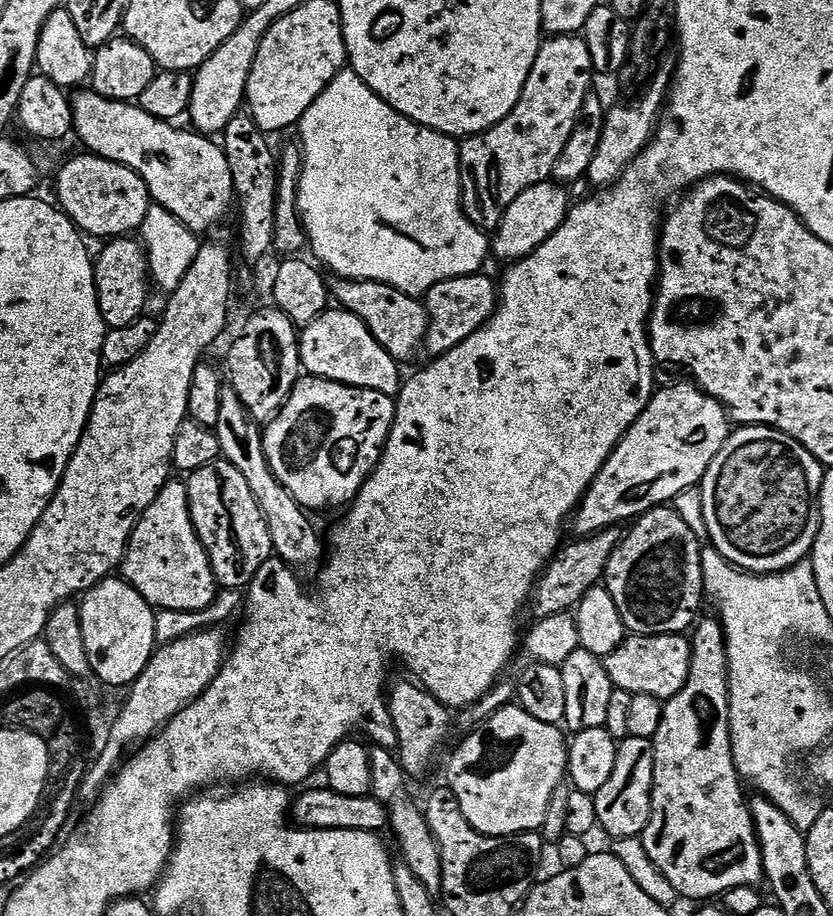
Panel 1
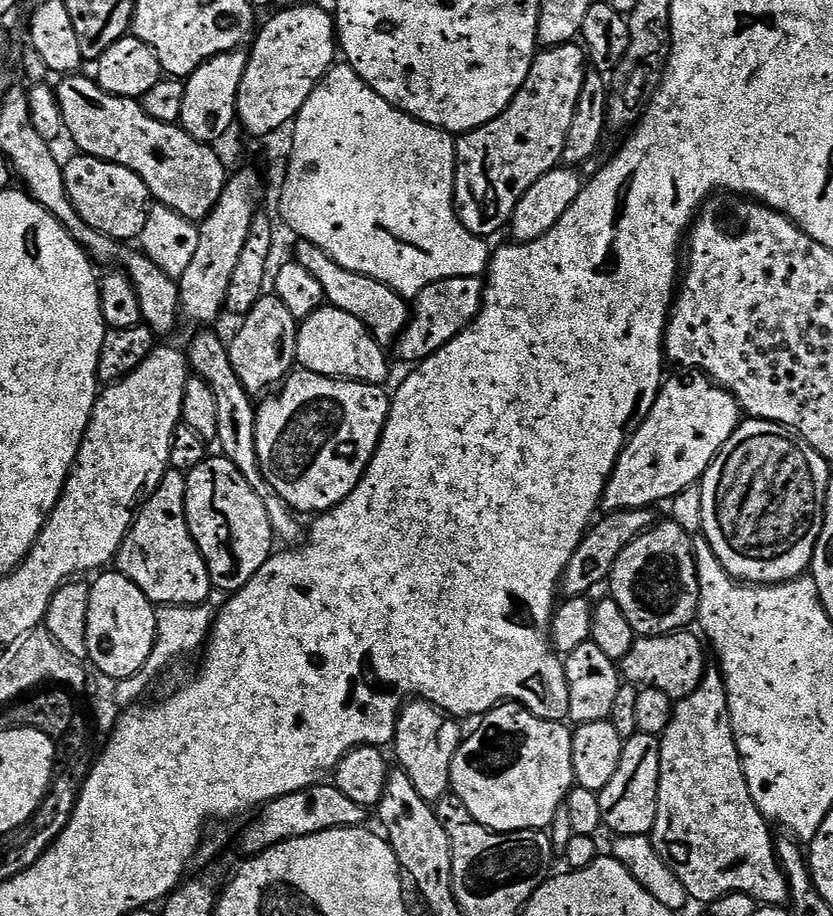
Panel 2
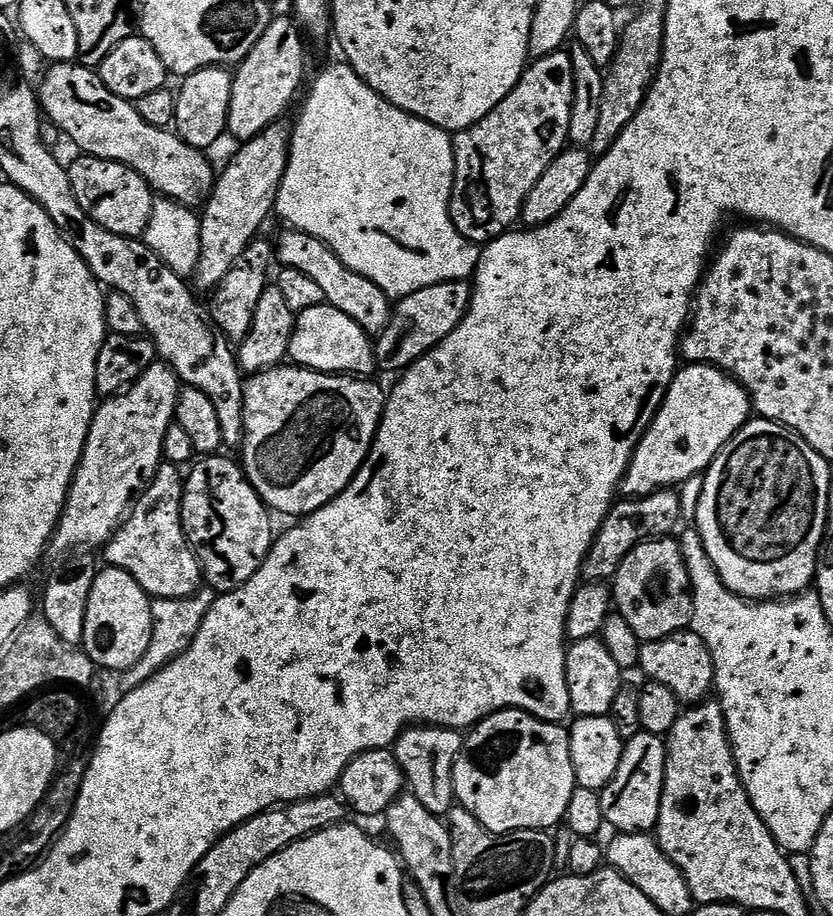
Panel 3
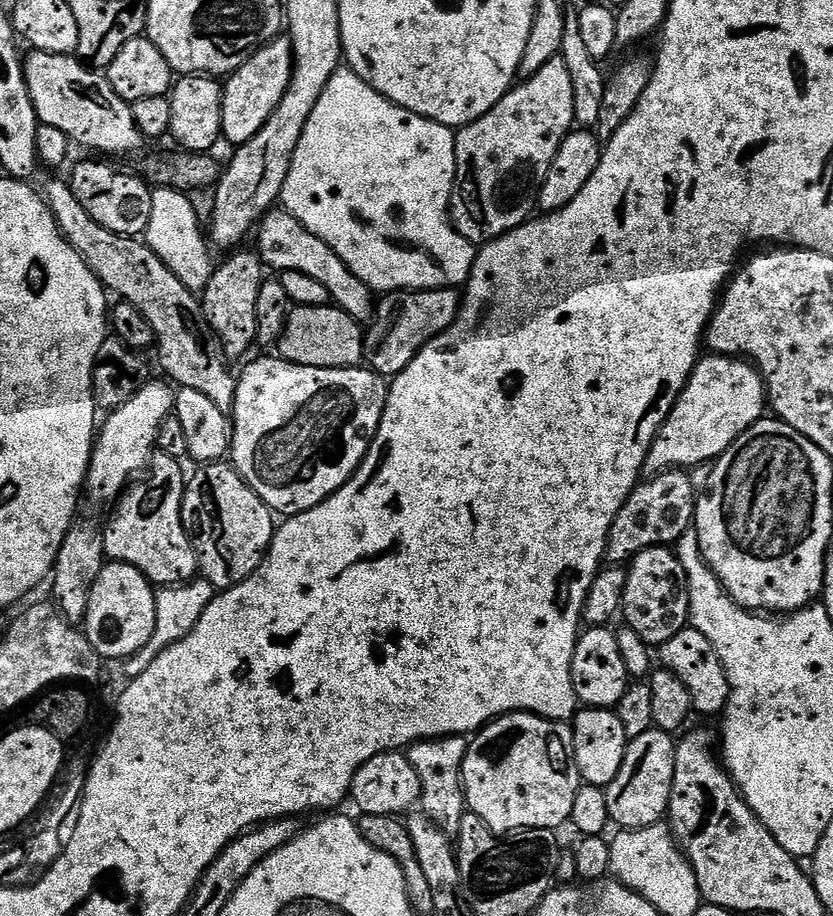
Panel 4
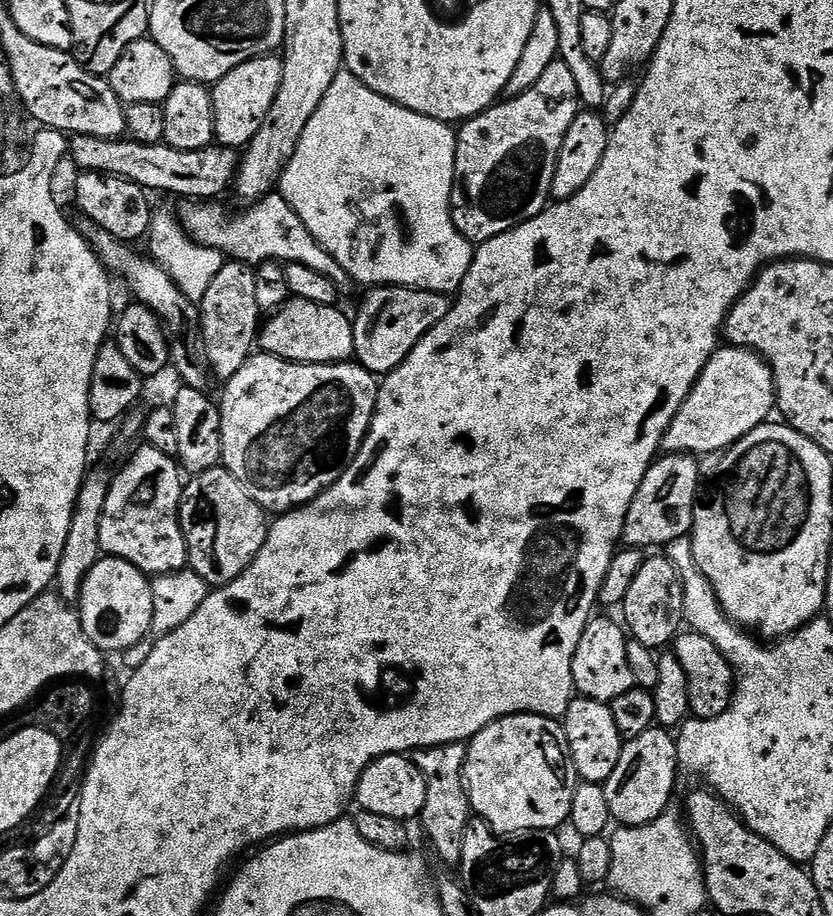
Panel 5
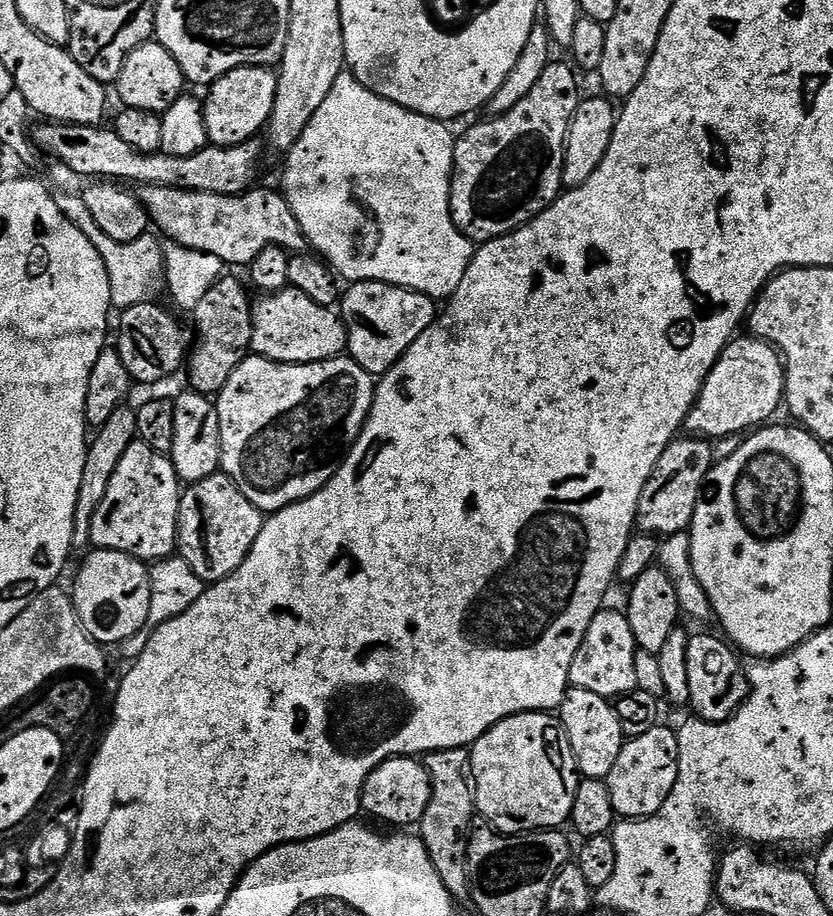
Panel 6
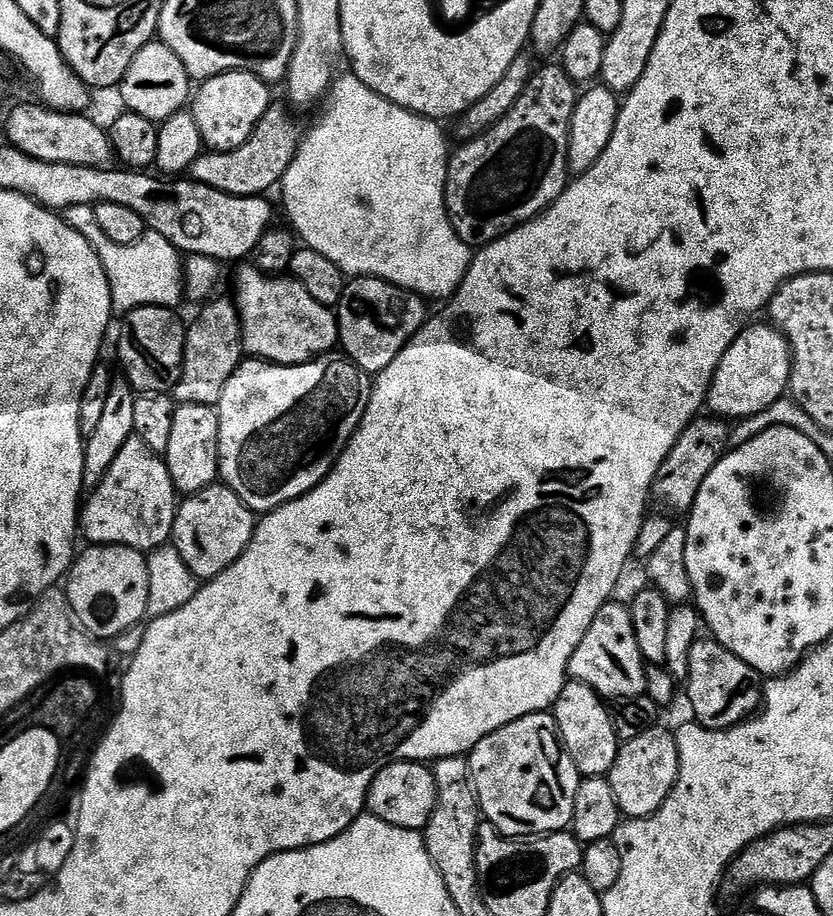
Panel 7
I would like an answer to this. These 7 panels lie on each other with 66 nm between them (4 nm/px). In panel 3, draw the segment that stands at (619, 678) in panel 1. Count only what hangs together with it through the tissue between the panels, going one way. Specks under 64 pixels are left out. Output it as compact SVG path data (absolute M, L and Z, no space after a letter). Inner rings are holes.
M691 630L675 632L664 640L649 640L640 645L639 671L648 675L653 684L661 684L670 690L680 700L681 705L695 706L709 699L708 691L713 691L716 683L716 667L710 658L710 650L702 638Z

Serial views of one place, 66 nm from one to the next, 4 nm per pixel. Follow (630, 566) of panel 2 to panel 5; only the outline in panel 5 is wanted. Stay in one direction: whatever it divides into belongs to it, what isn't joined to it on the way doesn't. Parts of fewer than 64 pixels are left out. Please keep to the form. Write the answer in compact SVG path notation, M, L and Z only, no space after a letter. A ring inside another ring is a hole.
M652 554L645 559L642 570L638 570L630 590L626 590L622 611L625 620L623 623L631 639L642 642L642 646L664 650L680 635L685 627L682 578L678 578L678 570L674 570L667 555Z

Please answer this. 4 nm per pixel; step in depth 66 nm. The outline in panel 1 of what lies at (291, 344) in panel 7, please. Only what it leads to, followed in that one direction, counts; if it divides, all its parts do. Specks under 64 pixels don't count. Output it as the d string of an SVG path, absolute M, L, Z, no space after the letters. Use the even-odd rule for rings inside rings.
M339 306L324 312L318 318L314 318L314 322L310 322L300 332L300 367L309 376L333 380L351 388L378 390L393 398L400 395L402 387L401 365L379 344L374 338L374 334L370 334L367 326L354 313L346 312Z

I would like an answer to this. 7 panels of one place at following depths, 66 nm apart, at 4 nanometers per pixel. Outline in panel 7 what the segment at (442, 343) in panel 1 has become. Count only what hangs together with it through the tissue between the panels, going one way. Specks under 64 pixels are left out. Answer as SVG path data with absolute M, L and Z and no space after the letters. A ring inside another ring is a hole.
M373 276L349 279L334 309L336 324L340 327L338 344L341 349L344 347L343 355L366 373L378 374L386 370L428 319L430 309L427 306L425 297L385 280Z

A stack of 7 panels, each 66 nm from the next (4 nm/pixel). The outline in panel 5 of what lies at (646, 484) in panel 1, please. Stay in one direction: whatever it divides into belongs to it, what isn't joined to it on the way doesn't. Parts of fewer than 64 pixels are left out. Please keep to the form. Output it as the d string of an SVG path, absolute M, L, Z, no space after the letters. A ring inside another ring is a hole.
M717 347L698 382L694 382L686 402L674 414L674 422L670 422L664 435L663 451L687 452L697 457L708 451L725 451L750 434L750 430L765 423L775 408L776 383L763 356L751 348Z

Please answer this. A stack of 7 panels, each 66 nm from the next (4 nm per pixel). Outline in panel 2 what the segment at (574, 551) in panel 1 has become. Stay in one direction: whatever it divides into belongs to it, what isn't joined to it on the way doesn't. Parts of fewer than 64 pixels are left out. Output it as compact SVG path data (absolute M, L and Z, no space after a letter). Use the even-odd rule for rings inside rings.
M628 508L624 512L607 513L603 517L605 520L603 518L597 519L582 538L574 558L564 571L563 595L568 598L588 596L591 593L591 588L598 587L603 580L605 583L612 575L612 567L618 554L622 554L622 550L626 550L626 546L630 546L630 542L634 542L634 538L650 531L658 522L658 516L655 516L654 513L652 508Z

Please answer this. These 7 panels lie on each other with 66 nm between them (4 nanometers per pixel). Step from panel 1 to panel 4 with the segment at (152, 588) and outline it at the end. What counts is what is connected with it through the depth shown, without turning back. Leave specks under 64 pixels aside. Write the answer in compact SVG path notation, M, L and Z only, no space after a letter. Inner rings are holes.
M153 455L146 475L120 493L112 517L103 525L105 557L117 564L134 566L153 586L186 584L198 572L196 551L188 540L180 513L186 487L186 472L184 476L180 467L181 461L172 456Z

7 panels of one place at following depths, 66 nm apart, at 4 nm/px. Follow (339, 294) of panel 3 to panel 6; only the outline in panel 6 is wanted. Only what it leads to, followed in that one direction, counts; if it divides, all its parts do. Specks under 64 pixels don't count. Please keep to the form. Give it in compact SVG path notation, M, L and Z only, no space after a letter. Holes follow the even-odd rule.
M146 184L139 189L138 195L148 212L148 219L168 235L167 239L174 244L181 244L190 250L202 250L206 254L214 254L225 266L244 264L250 266L262 250L270 246L285 248L290 254L305 251L306 241L302 234L302 226L298 226L298 218L294 218L294 210L290 210L288 199L283 191L272 188L253 187L241 196L223 196L209 192L191 192L181 188L167 188L156 184Z

